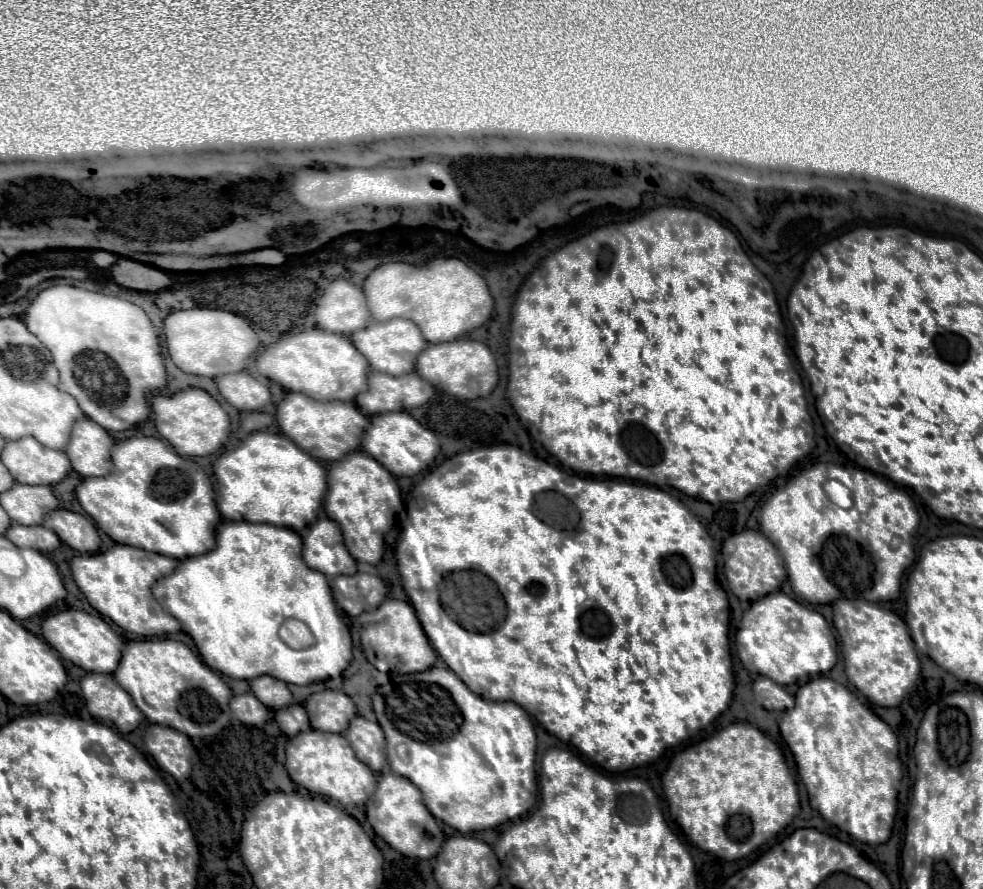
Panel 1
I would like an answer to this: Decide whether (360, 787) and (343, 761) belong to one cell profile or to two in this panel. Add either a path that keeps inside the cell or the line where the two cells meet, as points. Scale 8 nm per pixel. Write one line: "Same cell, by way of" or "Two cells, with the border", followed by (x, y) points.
Same cell, by way of (359, 786), (359, 775)

